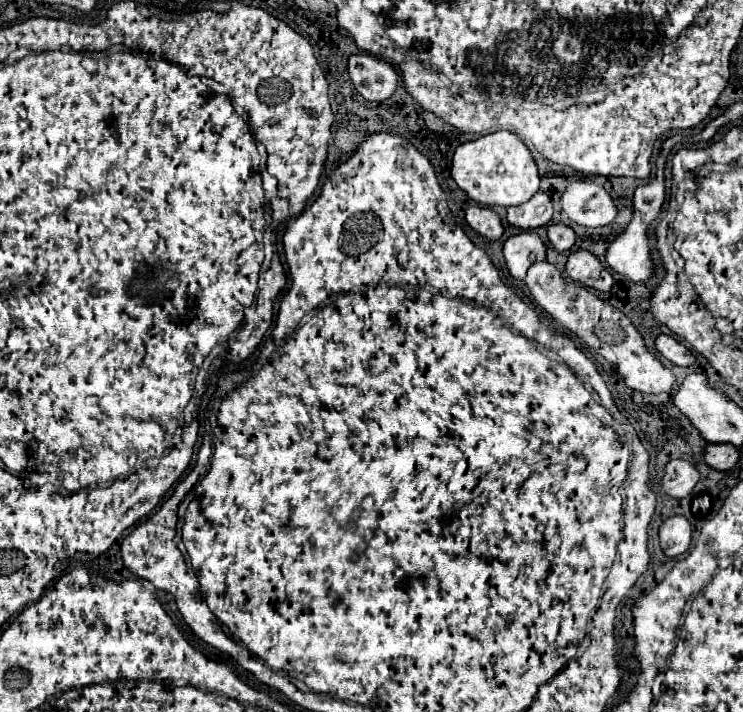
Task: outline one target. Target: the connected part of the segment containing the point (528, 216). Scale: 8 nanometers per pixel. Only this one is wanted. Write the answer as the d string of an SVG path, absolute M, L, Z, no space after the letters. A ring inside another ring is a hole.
M538 190L528 202L508 208L508 222L522 230L534 230L552 220L552 200L546 192Z

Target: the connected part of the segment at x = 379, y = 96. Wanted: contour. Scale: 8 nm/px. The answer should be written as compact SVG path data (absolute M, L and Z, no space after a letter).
M366 52L348 58L348 72L358 94L370 102L382 102L398 88L398 72L394 66Z

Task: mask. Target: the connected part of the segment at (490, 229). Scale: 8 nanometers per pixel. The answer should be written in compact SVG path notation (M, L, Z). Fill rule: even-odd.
M470 206L466 210L466 222L482 236L490 240L498 240L504 234L502 220L494 208L488 206Z

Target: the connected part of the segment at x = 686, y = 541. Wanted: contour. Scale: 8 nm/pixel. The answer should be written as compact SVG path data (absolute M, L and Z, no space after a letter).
M672 516L660 526L660 546L666 556L676 558L690 548L692 524L684 516Z

